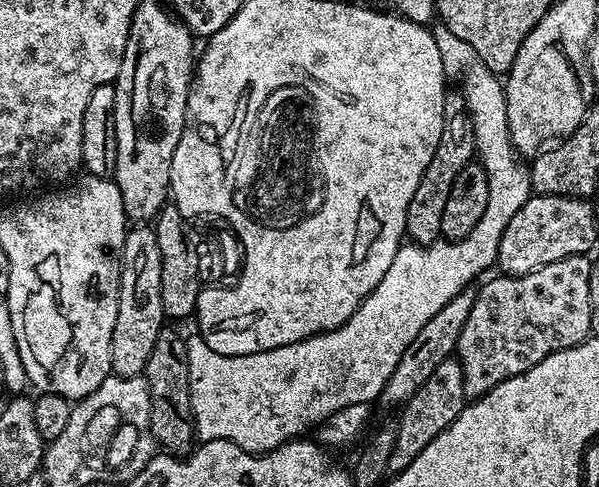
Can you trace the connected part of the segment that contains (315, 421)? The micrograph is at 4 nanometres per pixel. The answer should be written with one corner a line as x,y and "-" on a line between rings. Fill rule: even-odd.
444,26
432,29
435,46
439,46
439,58
443,58
443,70
446,81
458,80
461,83
461,92
465,95
467,115
473,122
473,137
477,147
475,156
487,178
487,210
483,210
483,218
475,222
475,230
467,234
462,240
452,242
434,242
422,246
416,242
402,243
401,248
391,261
387,274
383,274
379,286
367,294
367,298
347,318
343,326
334,332
320,332
311,338
303,338
299,342
291,342
287,346
279,346
275,350
243,354
242,356
228,356
219,354
207,346
207,342
200,334
190,335
186,339
187,366
189,367
189,401
193,411
193,430
198,441
230,440
235,442
247,454
260,454
275,450
279,445
288,440
304,437
305,432
316,429
335,410
343,410
343,406
359,406
360,404
372,405
387,386
387,378
395,374
395,366
399,366
399,358
403,358
403,350
411,346
411,342
427,326
427,321
455,294
474,283
476,276
484,277
490,267
497,263
499,254
499,238
503,238
503,230
507,230
507,222
515,218
515,213
527,202
533,187
529,181
529,170
524,159
518,157
513,149
511,134
507,124
507,102
505,90
498,73
487,70
463,42
463,38
453,34

